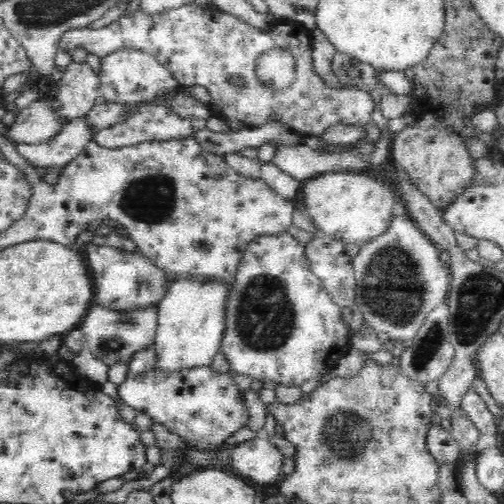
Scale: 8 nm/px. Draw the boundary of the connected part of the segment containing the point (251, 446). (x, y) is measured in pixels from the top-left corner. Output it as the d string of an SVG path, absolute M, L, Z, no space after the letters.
M264 434L230 449L229 470L250 483L272 484L283 479L284 454Z

